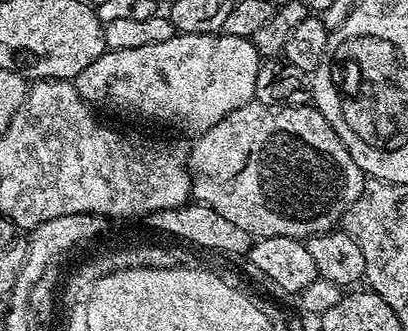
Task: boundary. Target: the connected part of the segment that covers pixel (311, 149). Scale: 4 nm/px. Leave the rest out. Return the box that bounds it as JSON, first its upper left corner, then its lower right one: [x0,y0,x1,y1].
[188,102,367,238]

